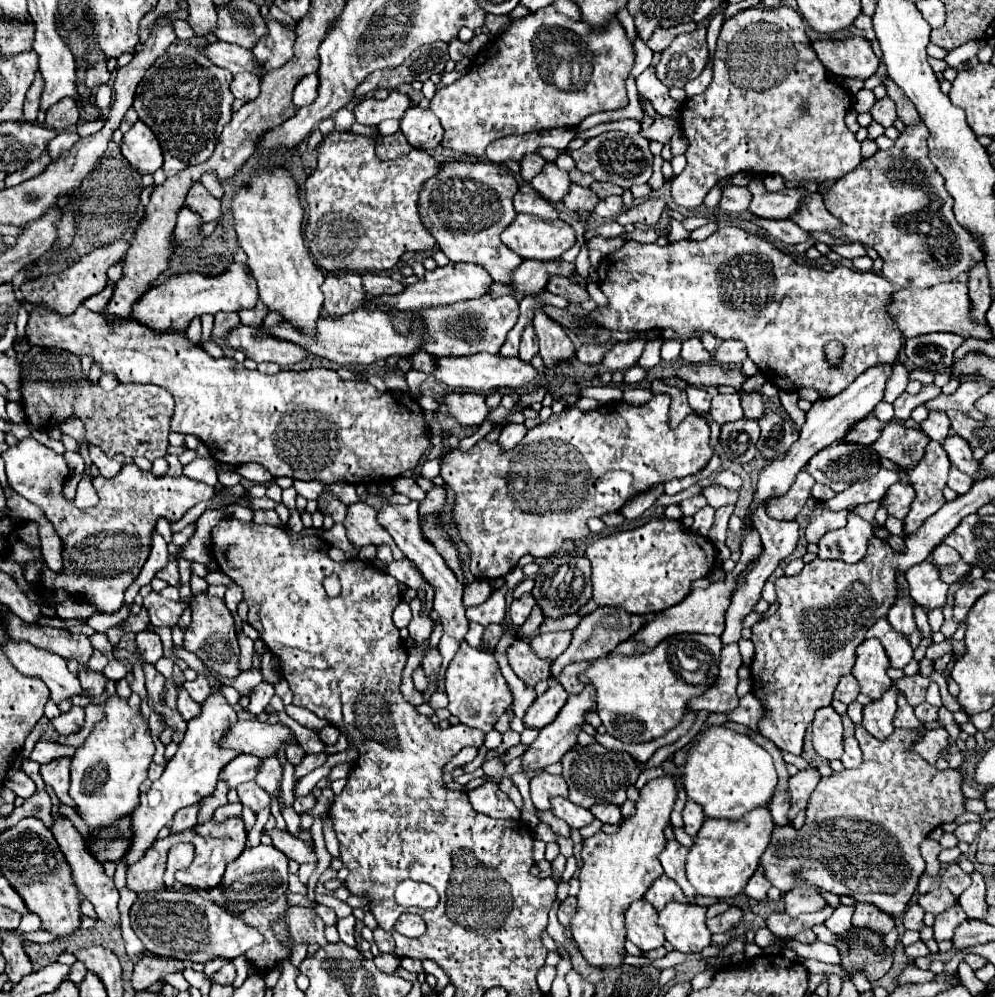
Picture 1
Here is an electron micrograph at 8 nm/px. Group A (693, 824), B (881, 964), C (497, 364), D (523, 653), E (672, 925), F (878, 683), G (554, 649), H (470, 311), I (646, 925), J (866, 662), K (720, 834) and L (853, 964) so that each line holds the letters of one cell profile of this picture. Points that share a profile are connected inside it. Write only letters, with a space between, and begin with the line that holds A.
A
B L
C
D
E
F J
G
H
I
K

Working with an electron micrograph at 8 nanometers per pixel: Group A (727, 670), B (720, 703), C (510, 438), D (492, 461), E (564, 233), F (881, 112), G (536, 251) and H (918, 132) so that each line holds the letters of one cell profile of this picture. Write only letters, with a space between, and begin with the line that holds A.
A B
C
D
E G
F
H

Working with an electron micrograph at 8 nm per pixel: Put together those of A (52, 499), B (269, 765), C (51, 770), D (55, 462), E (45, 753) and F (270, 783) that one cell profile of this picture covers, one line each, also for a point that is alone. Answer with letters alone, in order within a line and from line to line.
A D
B F
C
E

